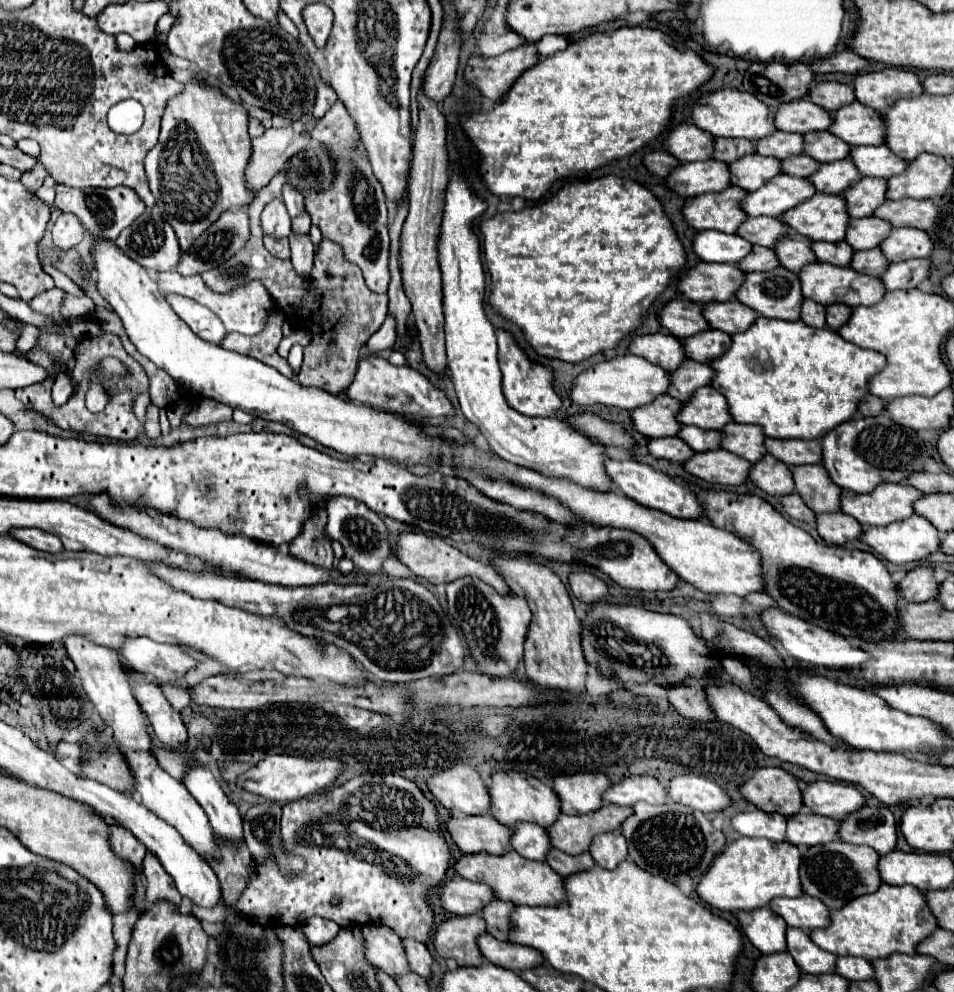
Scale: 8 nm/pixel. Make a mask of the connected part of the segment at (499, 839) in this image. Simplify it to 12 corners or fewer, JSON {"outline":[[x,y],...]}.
{"outline":[[491,814],[455,816],[447,822],[465,854],[501,856],[513,830]]}

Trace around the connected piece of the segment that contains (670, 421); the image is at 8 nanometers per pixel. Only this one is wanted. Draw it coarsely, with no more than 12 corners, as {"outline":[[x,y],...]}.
{"outline":[[669,394],[633,410],[635,428],[649,438],[677,436],[683,402]]}

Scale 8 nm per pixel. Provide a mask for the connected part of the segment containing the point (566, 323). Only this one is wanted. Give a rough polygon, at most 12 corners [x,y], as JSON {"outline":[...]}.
{"outline":[[619,176],[483,220],[537,354],[617,348],[687,264]]}

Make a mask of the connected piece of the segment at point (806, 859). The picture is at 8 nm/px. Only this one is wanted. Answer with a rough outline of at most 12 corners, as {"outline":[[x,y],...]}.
{"outline":[[841,840],[811,846],[805,894],[839,910],[879,890],[881,856]]}

